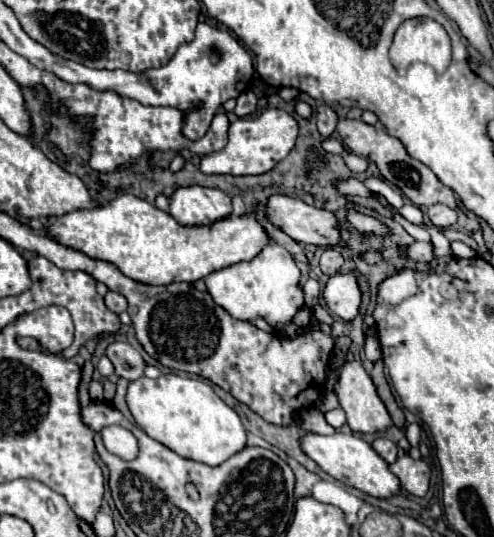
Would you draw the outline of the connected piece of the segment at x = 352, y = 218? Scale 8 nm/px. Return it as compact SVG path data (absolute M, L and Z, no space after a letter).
M348 209L346 211L346 221L350 223L352 229L356 229L360 235L376 235L376 237L384 237L390 233L390 229L376 217L366 215L362 211L356 209Z

